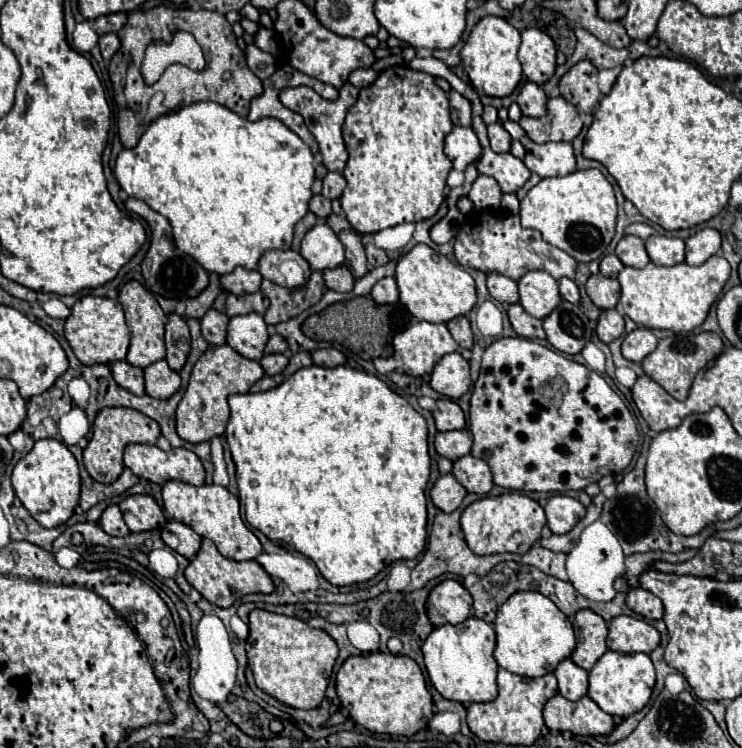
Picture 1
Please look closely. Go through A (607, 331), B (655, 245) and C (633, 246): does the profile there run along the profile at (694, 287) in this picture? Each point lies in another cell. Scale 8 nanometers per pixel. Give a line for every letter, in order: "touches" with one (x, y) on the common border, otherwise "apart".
A: touches (620, 312)
B: touches (666, 265)
C: touches (638, 267)

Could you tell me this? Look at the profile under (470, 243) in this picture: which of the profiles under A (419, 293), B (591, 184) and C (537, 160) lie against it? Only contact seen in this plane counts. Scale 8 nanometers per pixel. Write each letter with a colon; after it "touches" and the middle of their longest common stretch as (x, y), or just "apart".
A: touches (460, 264)
B: touches (547, 241)
C: apart

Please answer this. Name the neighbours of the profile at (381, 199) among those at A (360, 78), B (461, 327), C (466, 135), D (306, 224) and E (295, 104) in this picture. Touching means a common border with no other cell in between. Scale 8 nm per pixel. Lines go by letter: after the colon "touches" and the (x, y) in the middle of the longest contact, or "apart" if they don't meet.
A: touches (371, 83)
B: apart
C: touches (443, 147)
D: apart
E: touches (342, 130)

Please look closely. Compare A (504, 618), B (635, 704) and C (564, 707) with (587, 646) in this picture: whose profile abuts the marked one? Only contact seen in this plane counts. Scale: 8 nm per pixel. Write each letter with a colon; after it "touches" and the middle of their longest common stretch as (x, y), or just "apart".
A: touches (575, 638)
B: touches (597, 659)
C: apart

